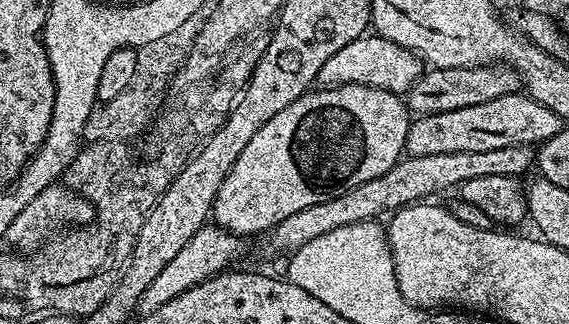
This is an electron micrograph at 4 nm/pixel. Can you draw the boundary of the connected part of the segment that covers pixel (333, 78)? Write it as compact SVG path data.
M365 33L360 38L342 45L338 53L318 70L315 82L320 87L341 87L342 85L366 85L374 89L386 89L390 93L403 96L422 74L422 60L410 49L394 41L384 39L375 33Z

